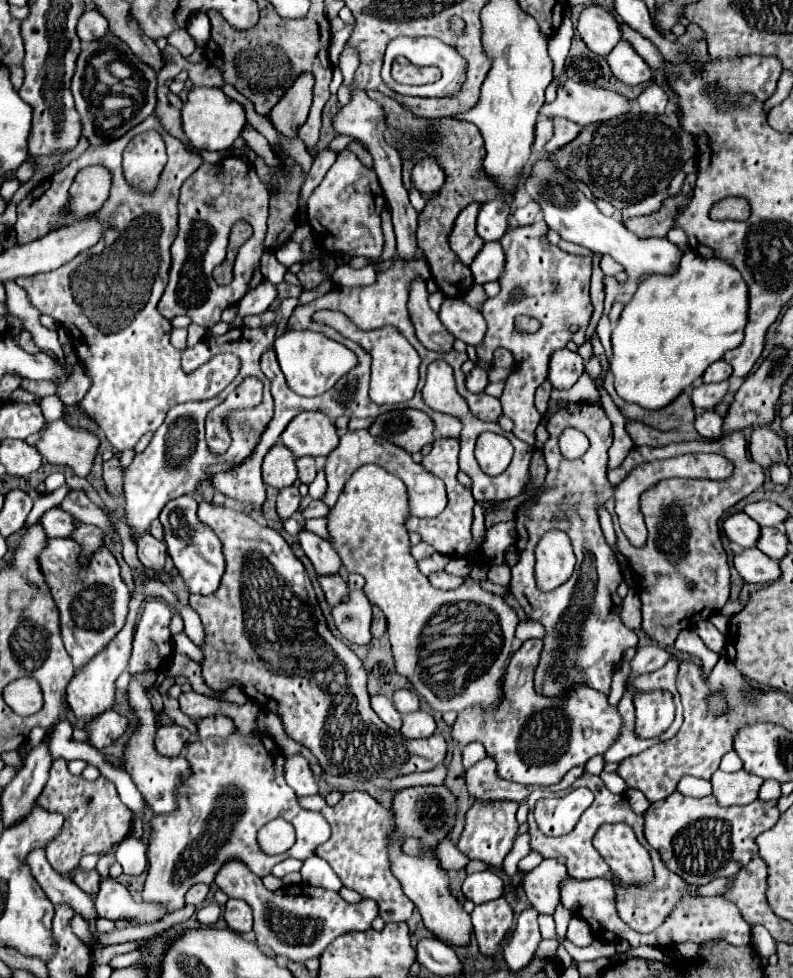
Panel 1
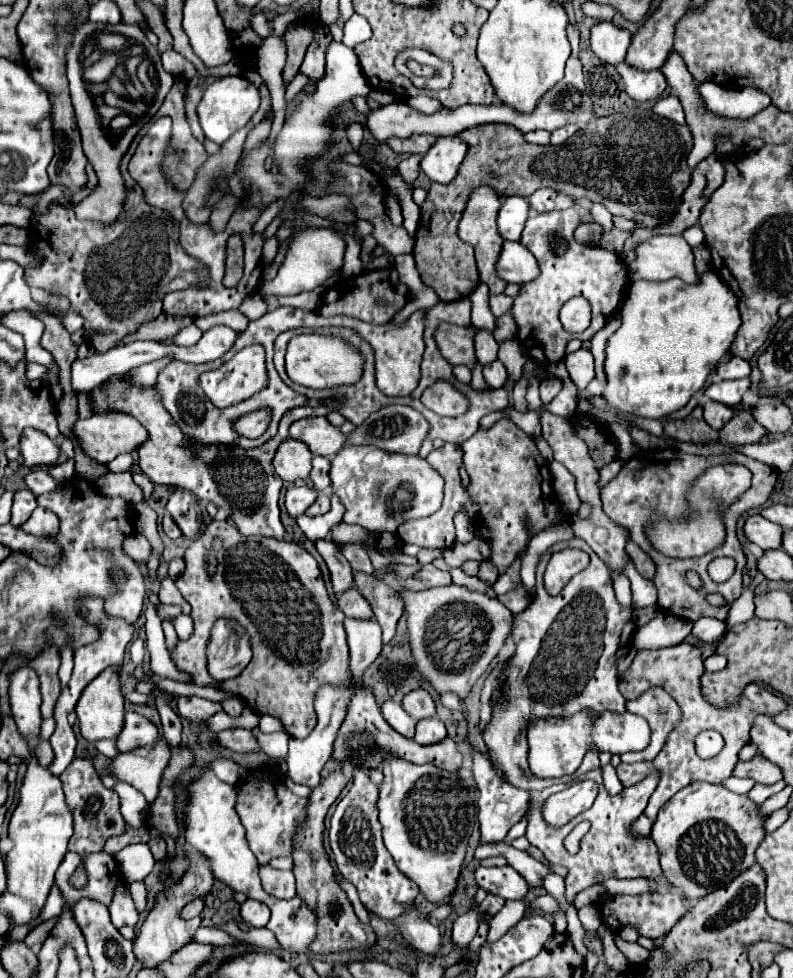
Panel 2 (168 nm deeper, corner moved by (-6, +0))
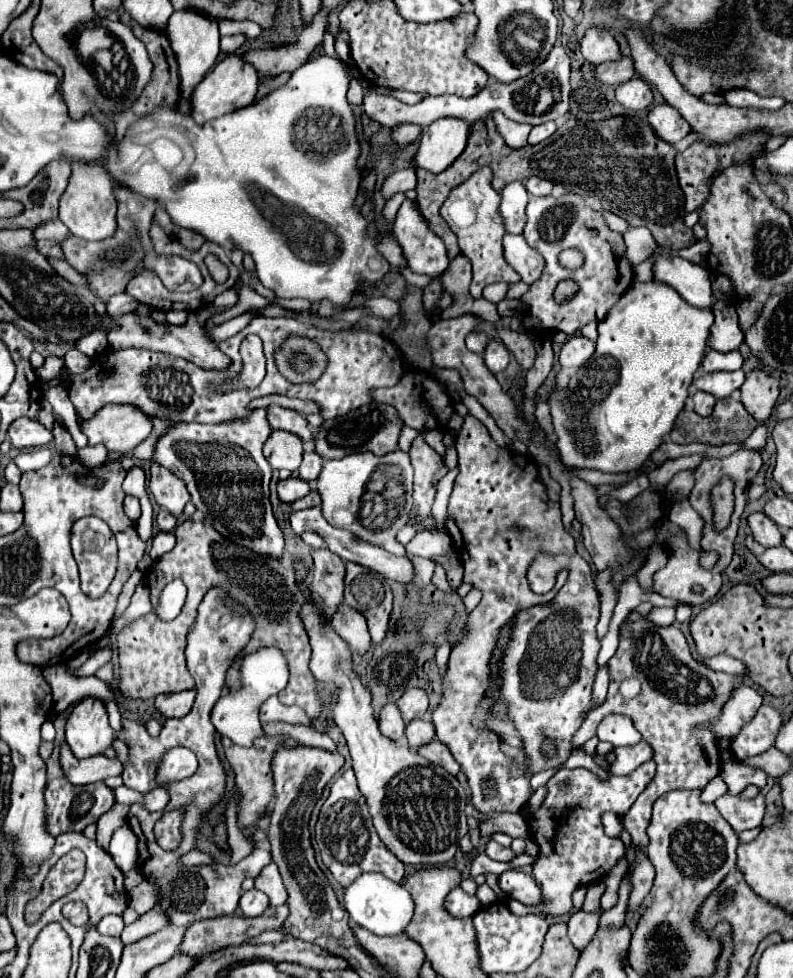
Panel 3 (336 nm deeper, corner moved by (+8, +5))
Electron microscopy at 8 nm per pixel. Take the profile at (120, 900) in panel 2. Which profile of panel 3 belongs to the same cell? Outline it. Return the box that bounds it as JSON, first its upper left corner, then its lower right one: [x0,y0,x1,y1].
[96,914,124,938]

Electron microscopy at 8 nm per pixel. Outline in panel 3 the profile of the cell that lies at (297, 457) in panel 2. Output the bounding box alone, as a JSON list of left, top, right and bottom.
[264,432,302,472]

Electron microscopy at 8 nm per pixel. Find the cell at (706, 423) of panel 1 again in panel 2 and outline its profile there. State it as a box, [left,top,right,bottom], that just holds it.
[704,401,734,431]

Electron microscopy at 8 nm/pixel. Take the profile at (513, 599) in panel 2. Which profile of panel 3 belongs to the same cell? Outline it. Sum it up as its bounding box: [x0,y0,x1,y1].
[432,416,576,812]

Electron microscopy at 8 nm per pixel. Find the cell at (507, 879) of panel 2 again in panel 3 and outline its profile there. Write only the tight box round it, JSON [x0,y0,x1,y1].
[500,870,544,906]

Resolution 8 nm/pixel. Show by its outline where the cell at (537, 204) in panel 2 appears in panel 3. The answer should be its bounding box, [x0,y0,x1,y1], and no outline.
[524,176,554,196]

